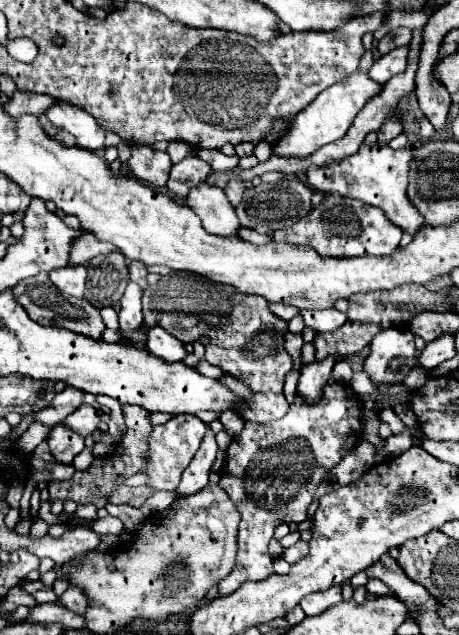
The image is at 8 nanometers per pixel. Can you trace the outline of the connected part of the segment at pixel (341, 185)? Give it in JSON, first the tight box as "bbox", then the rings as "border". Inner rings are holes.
{"bbox":[307,143,425,235],"border":[[[363,143],[363,147],[355,155],[351,155],[349,159],[331,163],[331,167],[311,169],[307,177],[309,177],[309,183],[323,193],[333,191],[343,197],[359,199],[363,203],[379,207],[381,211],[385,211],[389,221],[395,221],[405,233],[415,235],[419,231],[419,227],[425,223],[425,219],[421,217],[417,207],[407,197],[411,159],[413,159],[411,153],[405,149],[393,151],[389,147],[377,147],[377,145]]]}

